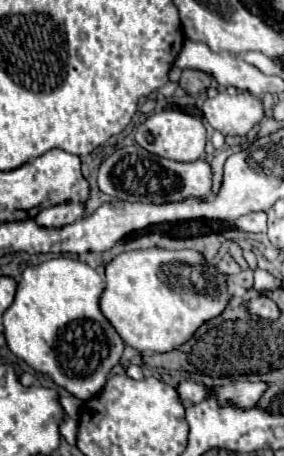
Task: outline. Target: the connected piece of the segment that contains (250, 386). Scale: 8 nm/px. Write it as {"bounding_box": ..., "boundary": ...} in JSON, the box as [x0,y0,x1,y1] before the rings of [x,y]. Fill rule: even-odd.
{"bounding_box":[217,382,267,408],"boundary":[[[233,382],[229,386],[217,388],[217,394],[221,402],[233,402],[237,406],[251,408],[257,404],[265,388],[267,388],[265,382]]]}

